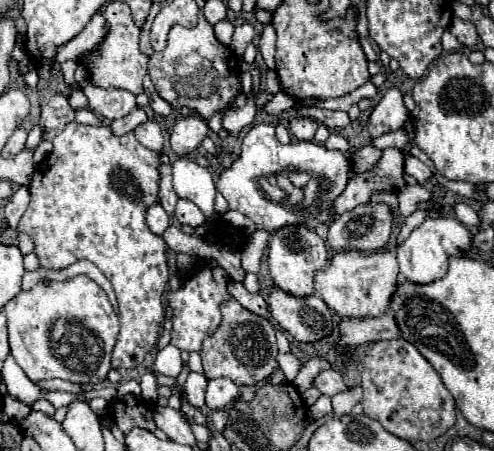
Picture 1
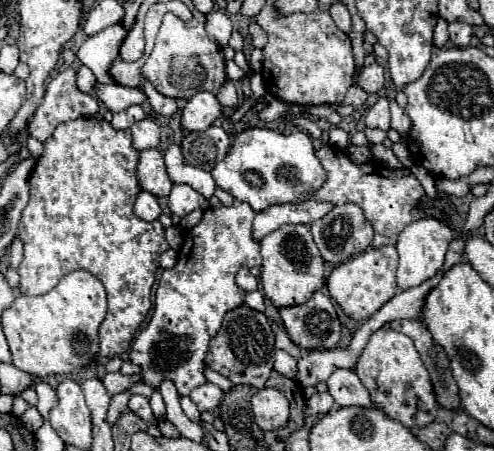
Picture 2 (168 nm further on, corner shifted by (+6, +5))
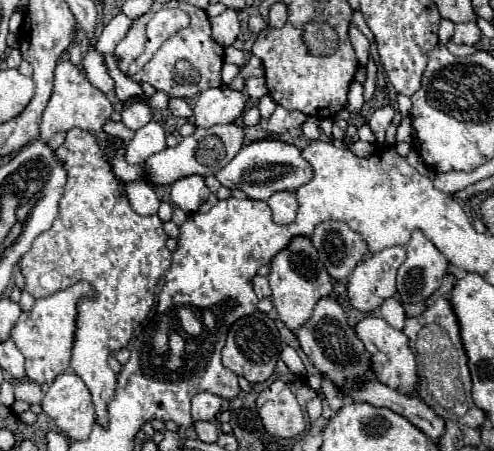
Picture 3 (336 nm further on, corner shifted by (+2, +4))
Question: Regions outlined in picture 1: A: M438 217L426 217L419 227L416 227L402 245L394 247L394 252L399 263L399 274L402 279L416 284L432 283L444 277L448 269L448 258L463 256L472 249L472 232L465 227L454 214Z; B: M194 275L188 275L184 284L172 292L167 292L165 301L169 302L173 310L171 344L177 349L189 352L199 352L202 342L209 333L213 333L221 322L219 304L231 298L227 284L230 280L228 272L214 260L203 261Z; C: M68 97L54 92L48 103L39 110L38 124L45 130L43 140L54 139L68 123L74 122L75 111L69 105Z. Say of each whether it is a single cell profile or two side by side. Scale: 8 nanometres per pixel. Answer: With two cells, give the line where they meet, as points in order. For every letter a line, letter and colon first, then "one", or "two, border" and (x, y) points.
A: one
B: one
C: one

